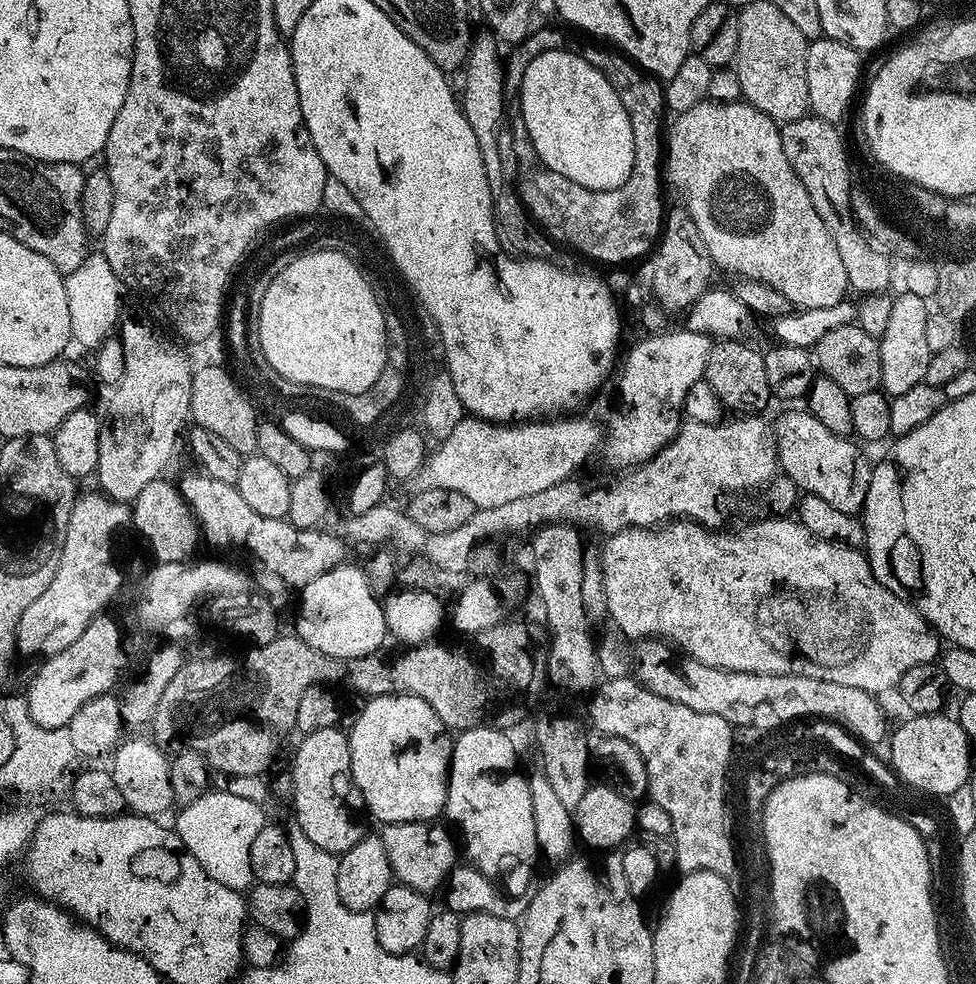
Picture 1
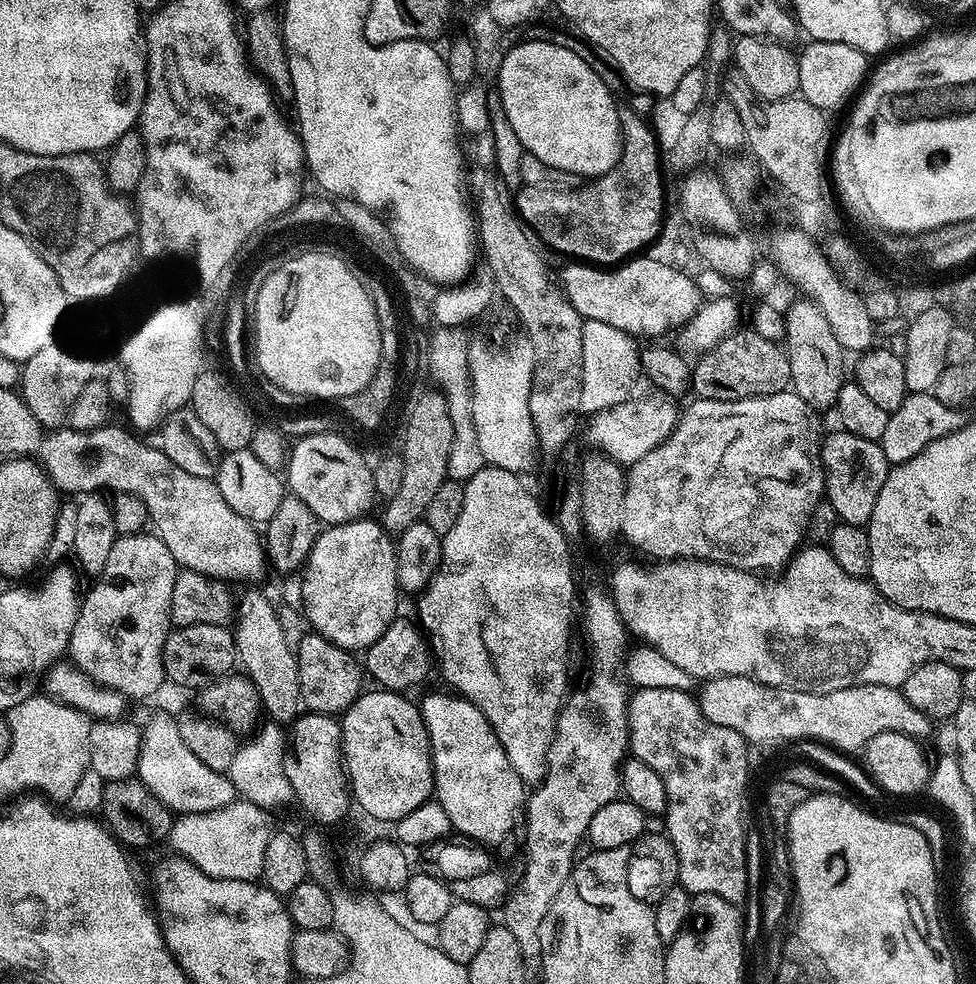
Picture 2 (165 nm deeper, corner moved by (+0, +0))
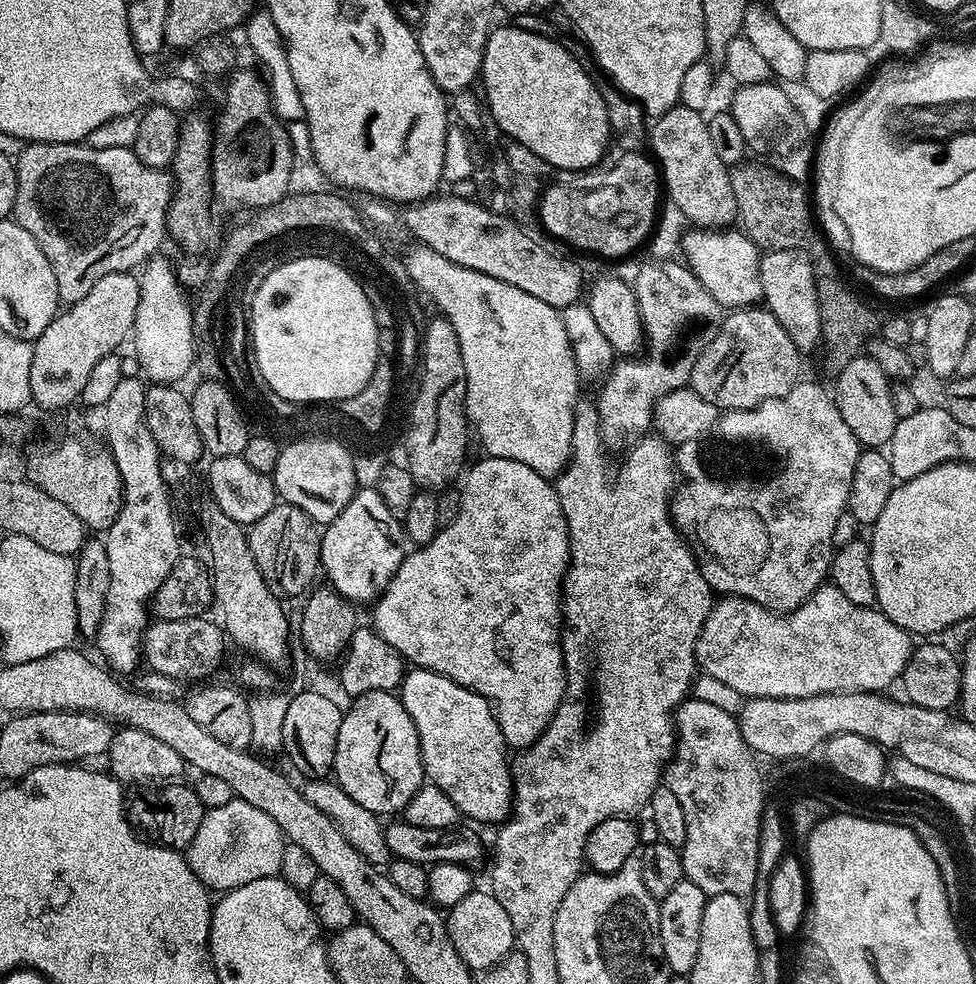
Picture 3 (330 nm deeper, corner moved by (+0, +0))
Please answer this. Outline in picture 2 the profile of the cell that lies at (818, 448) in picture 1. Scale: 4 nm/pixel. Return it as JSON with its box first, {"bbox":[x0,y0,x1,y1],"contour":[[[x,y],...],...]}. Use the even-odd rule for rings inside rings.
{"bbox":[820,430,890,525],"contour":[[[835,430],[823,437],[820,462],[824,470],[824,496],[834,506],[837,517],[845,524],[867,525],[874,514],[874,502],[888,477],[890,467],[886,454],[882,454],[875,440],[858,438],[843,430]]]}

